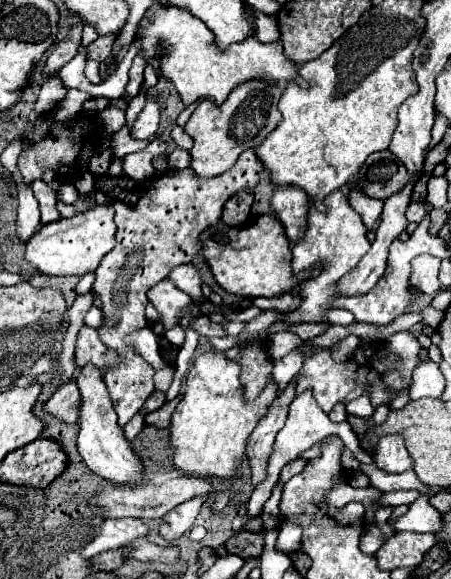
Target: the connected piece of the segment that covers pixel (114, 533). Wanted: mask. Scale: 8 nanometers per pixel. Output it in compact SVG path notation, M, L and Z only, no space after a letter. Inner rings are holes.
M106 519L100 527L98 537L86 545L84 557L92 559L104 551L122 549L124 545L148 537L148 525L142 519Z

